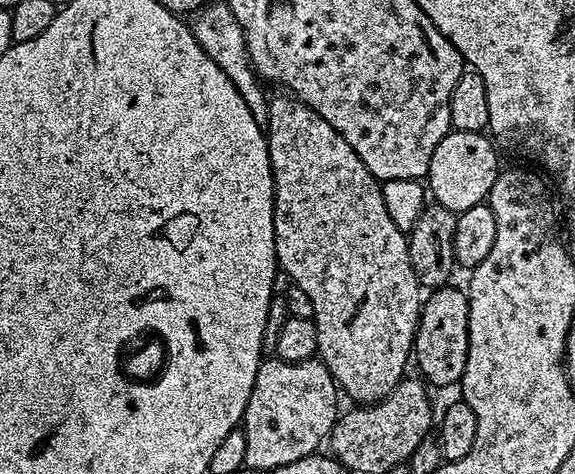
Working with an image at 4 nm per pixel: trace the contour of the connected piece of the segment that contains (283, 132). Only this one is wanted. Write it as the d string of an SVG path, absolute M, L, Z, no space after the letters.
M280 92L276 99L273 97L268 104L266 133L274 176L274 244L279 269L288 273L291 281L298 288L302 288L306 296L310 296L310 304L314 304L312 321L315 322L318 332L316 353L320 361L326 364L337 387L343 393L345 390L353 398L353 403L381 402L387 394L391 394L396 389L396 385L405 377L404 369L410 366L410 355L413 353L416 341L416 324L420 320L422 287L414 276L414 268L410 268L410 252L405 231L400 230L398 224L394 224L394 220L390 220L390 212L386 212L386 200L382 200L381 183L366 168L366 164L358 160L358 152L354 152L354 148L346 144L343 136L334 128L330 128L330 124L326 124L326 120L322 120L322 116L318 116L318 112L310 109L305 102L288 92Z

